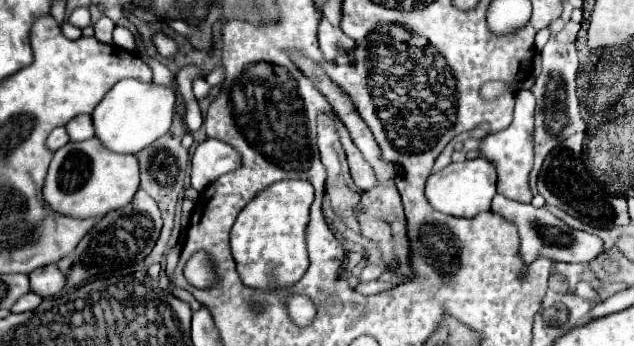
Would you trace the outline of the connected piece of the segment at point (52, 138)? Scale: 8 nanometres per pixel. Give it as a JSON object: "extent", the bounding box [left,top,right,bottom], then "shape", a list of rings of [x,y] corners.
{"extent":[46,127,68,153],"shape":[[[56,127],[50,135],[48,135],[48,139],[46,139],[46,147],[54,153],[54,151],[58,151],[62,145],[66,145],[68,143],[68,135],[66,135],[66,131],[64,131],[64,127]]]}

